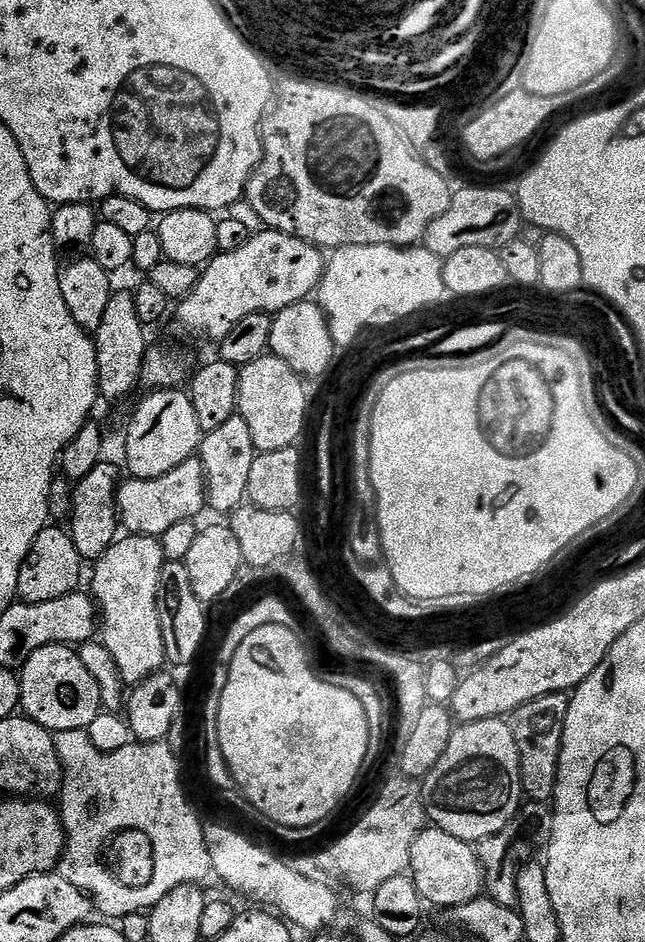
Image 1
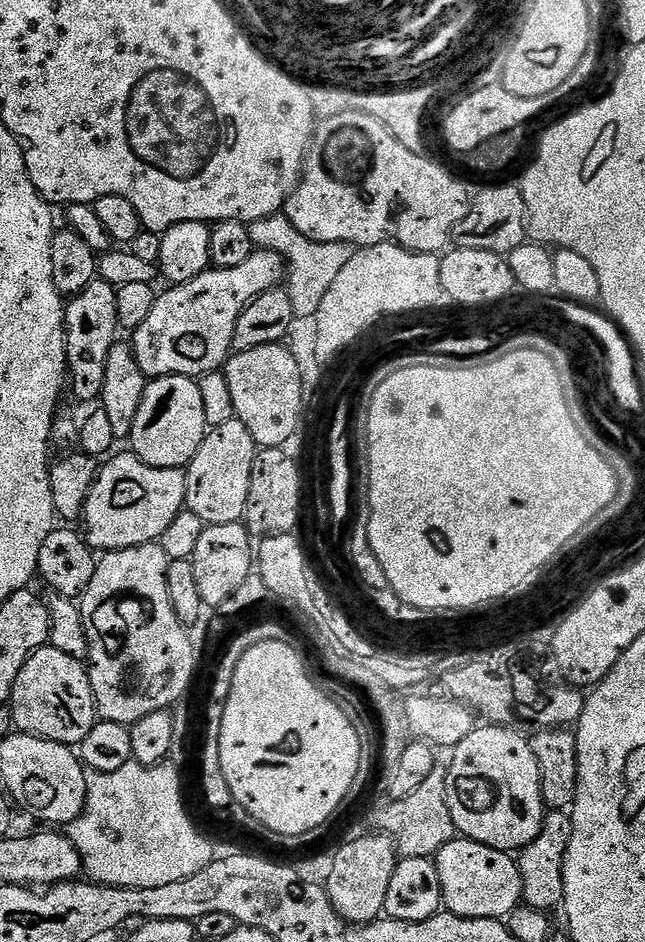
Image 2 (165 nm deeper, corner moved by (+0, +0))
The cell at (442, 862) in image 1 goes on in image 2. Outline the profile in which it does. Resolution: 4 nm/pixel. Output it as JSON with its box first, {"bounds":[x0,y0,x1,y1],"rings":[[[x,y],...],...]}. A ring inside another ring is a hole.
{"bounds":[434,838,523,920],"rings":[[[457,838],[443,844],[434,859],[444,895],[443,907],[455,916],[504,920],[514,909],[521,907],[523,878],[519,863],[509,853],[482,846],[473,840]]]}

